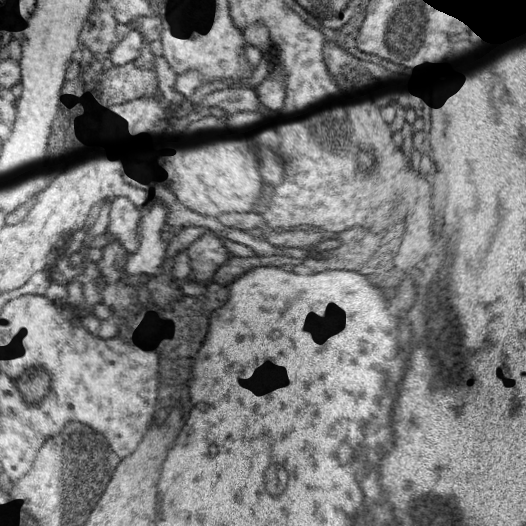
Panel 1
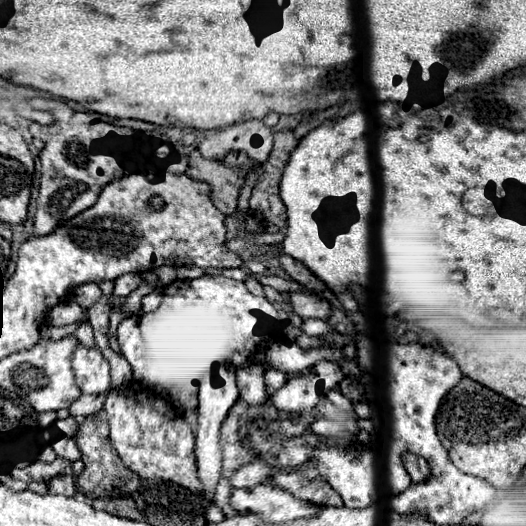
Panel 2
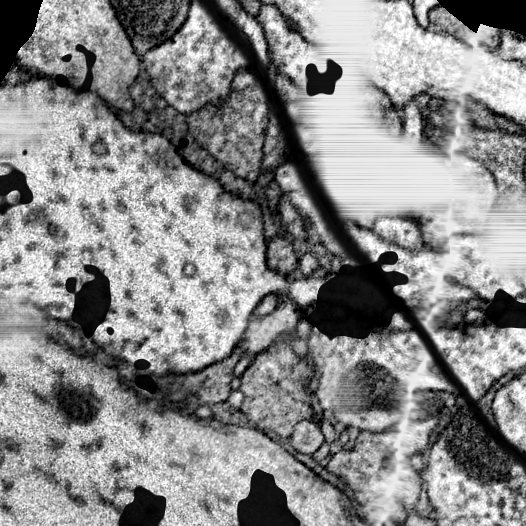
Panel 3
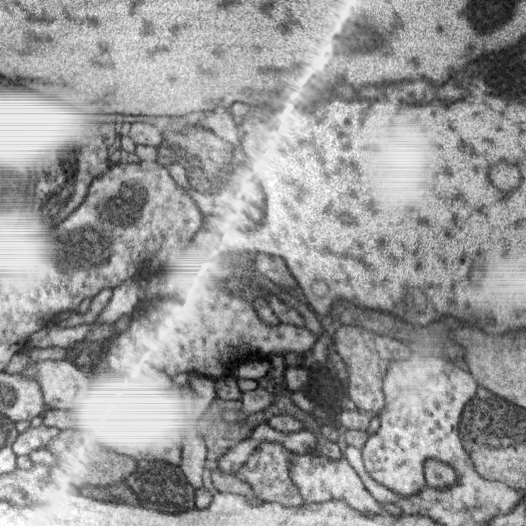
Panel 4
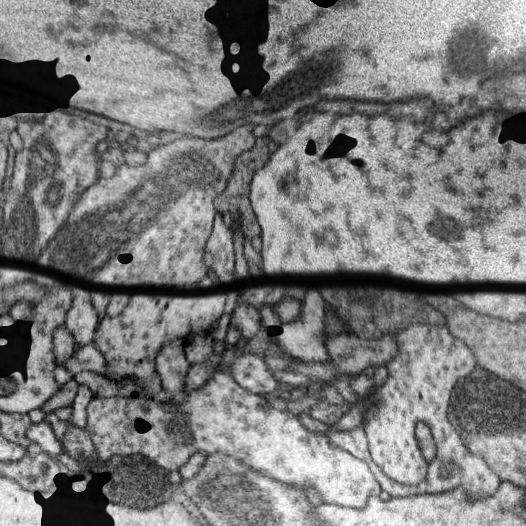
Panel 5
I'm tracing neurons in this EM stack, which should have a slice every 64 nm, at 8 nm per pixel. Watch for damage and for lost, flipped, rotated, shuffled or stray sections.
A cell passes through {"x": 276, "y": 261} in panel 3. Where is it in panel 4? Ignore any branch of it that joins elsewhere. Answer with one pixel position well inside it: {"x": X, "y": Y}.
{"x": 273, "y": 269}

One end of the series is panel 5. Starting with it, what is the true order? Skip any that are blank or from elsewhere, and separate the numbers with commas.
5, 1, 2, 4, 3

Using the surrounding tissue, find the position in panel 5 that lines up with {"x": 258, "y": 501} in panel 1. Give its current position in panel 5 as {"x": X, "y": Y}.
{"x": 510, "y": 235}

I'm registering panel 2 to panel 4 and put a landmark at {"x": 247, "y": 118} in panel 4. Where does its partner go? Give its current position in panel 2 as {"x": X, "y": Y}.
{"x": 277, "y": 123}

